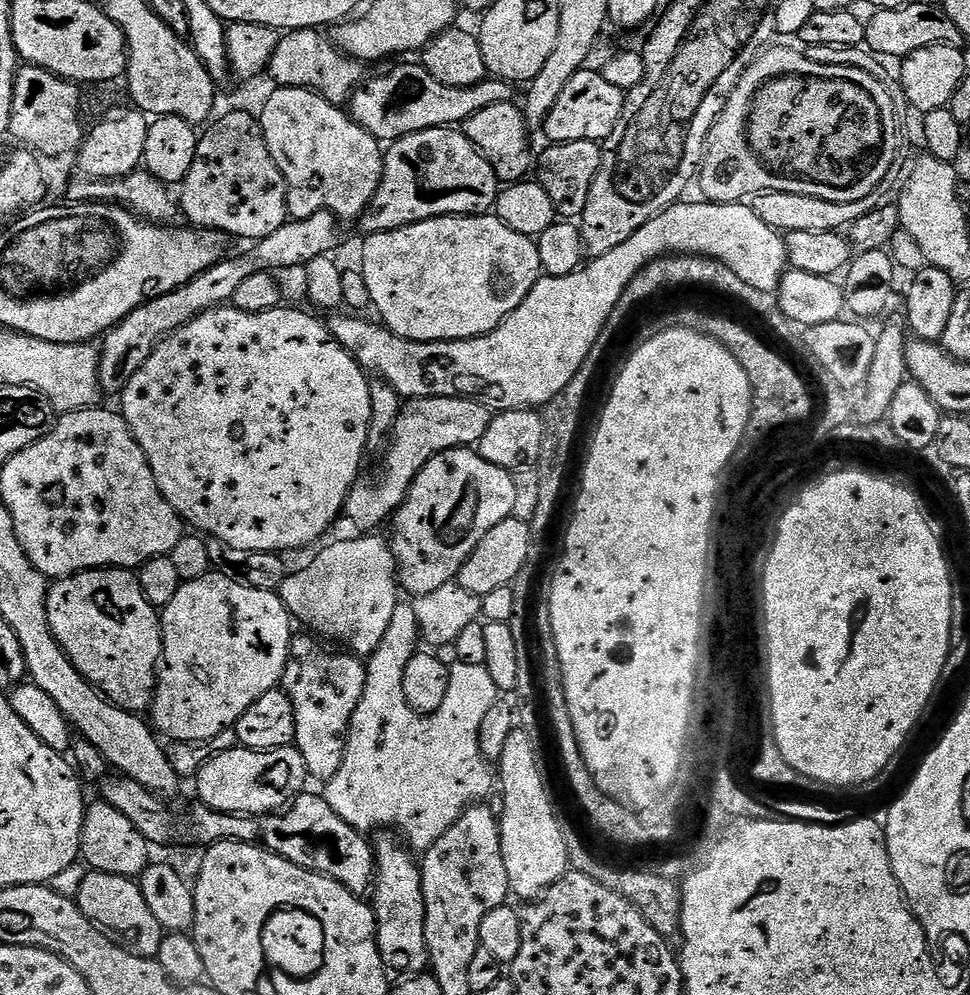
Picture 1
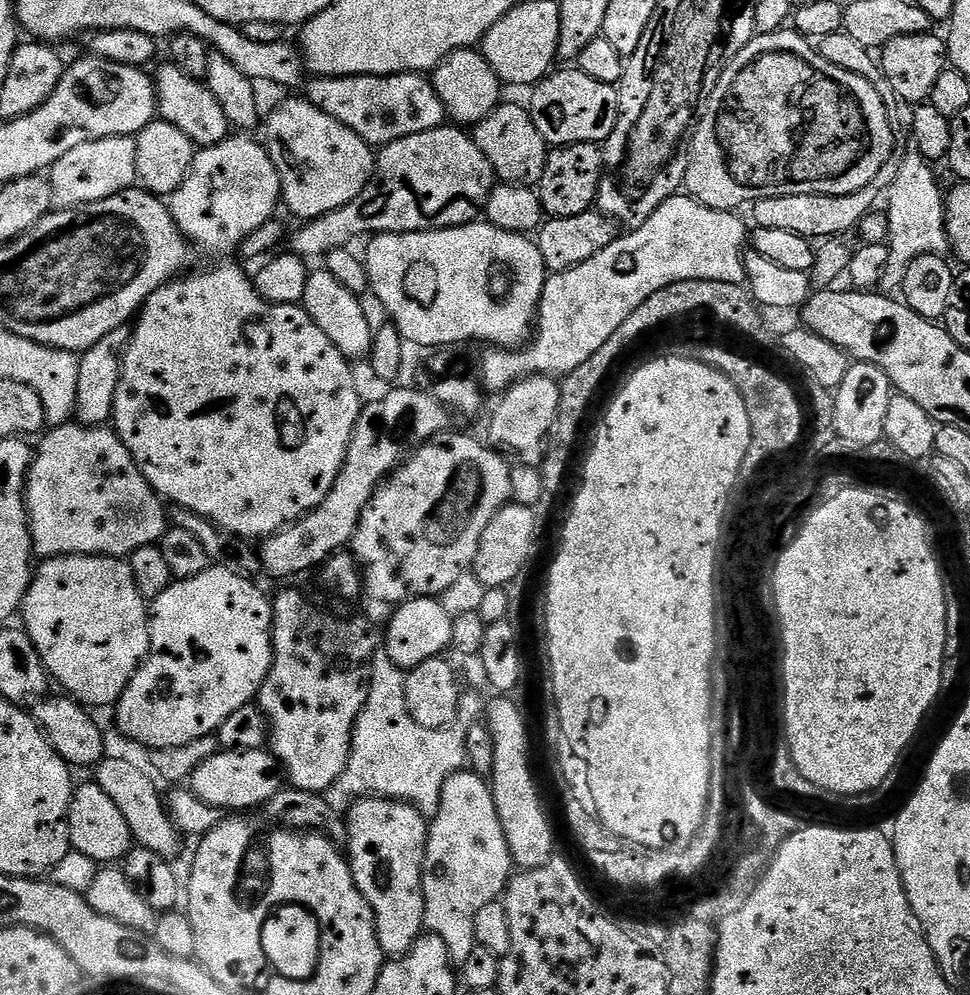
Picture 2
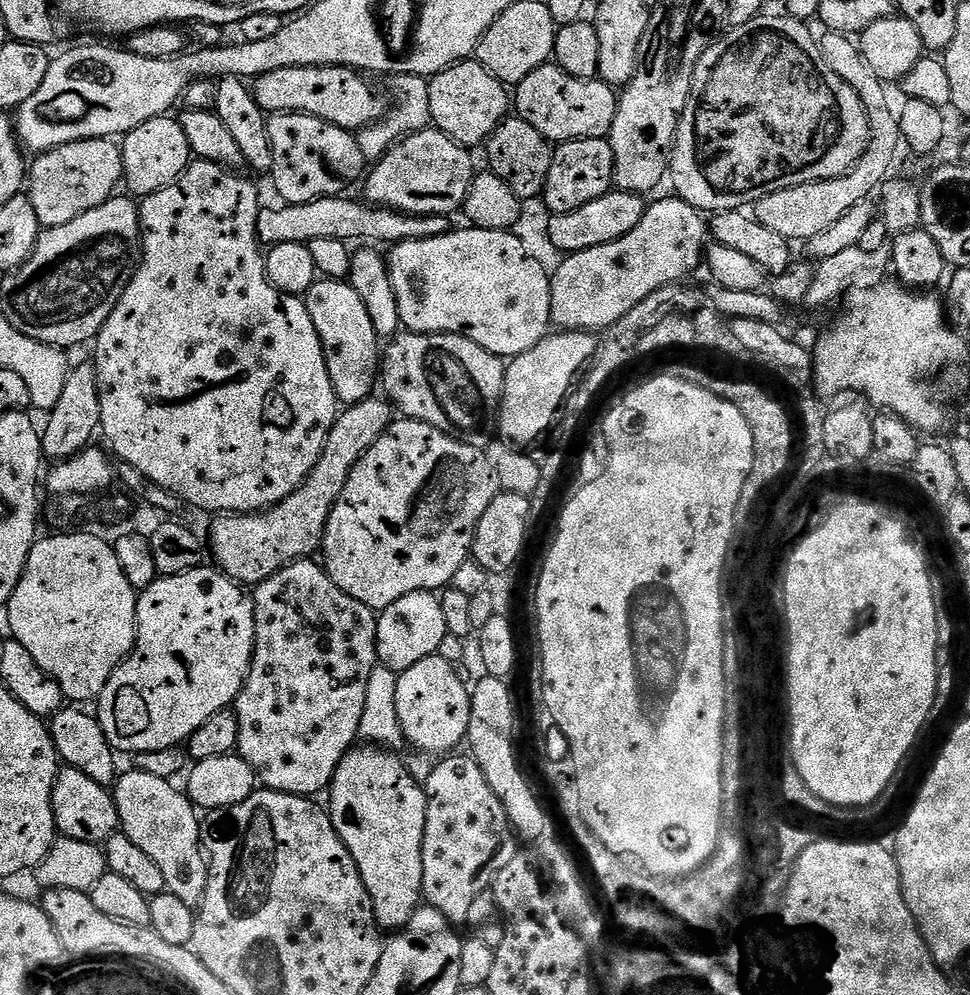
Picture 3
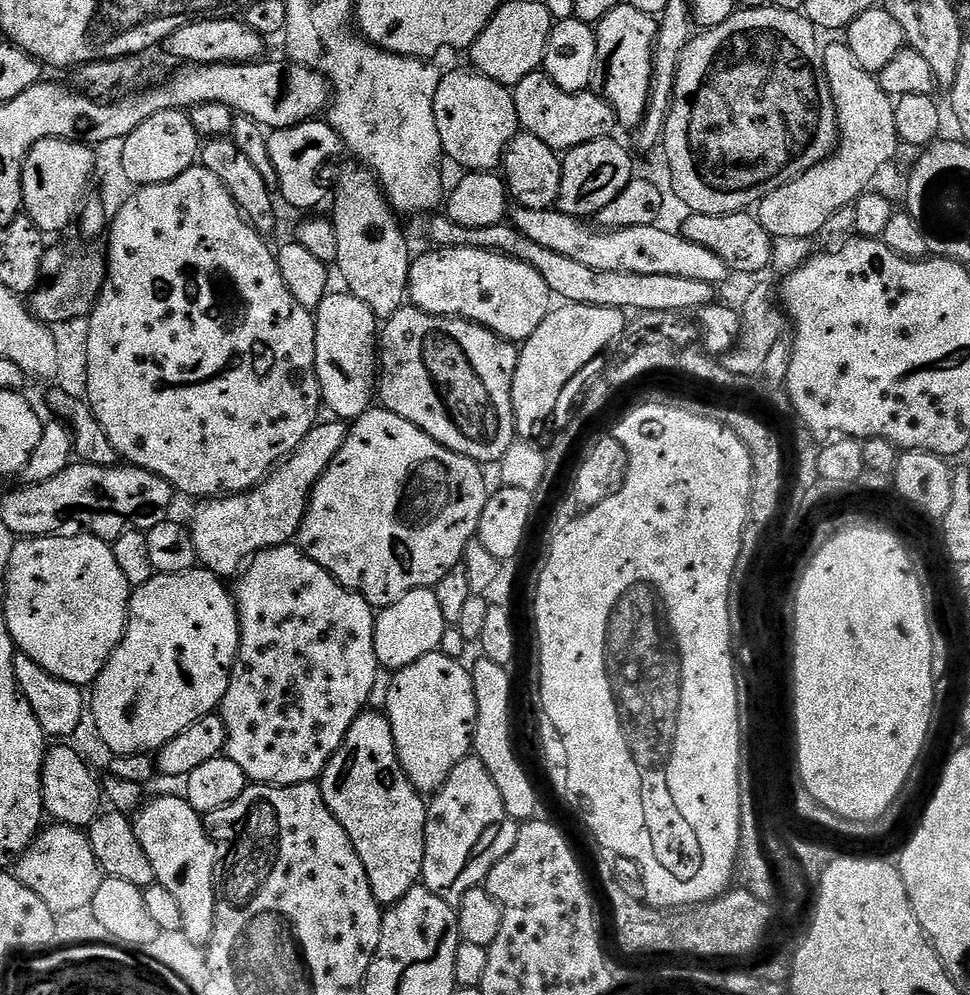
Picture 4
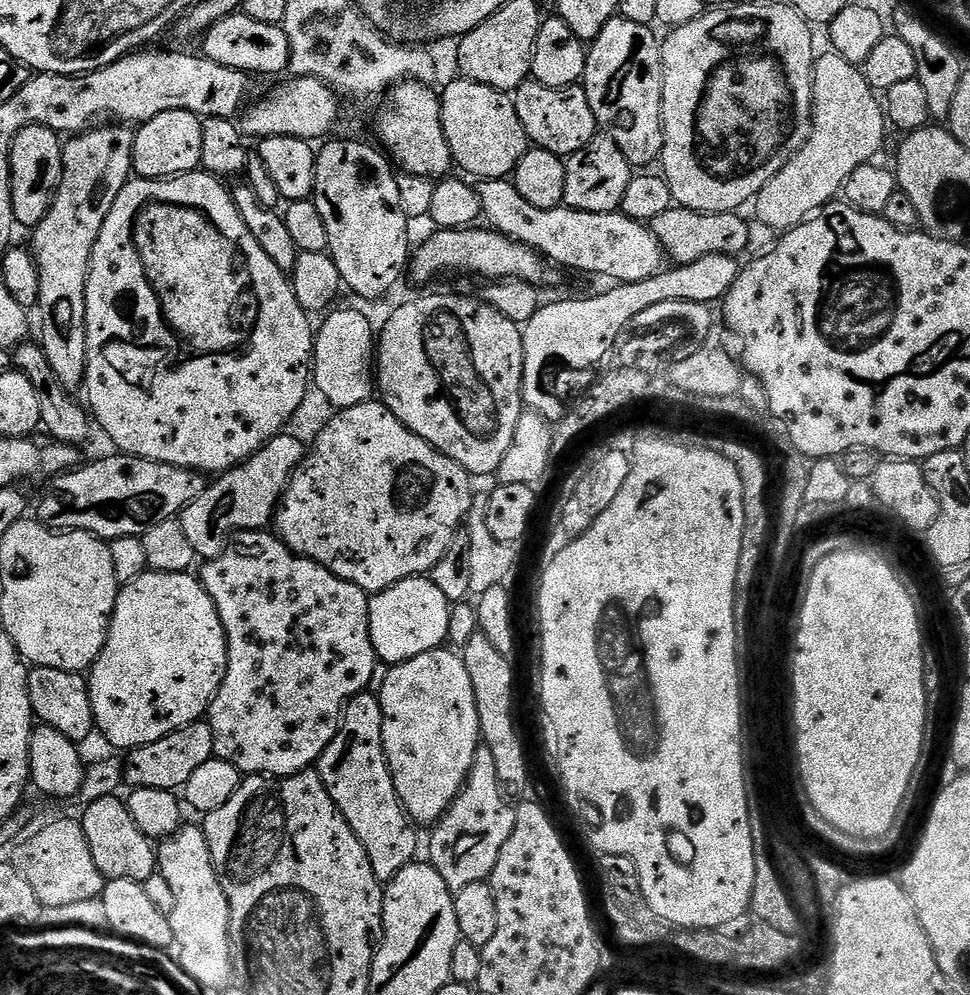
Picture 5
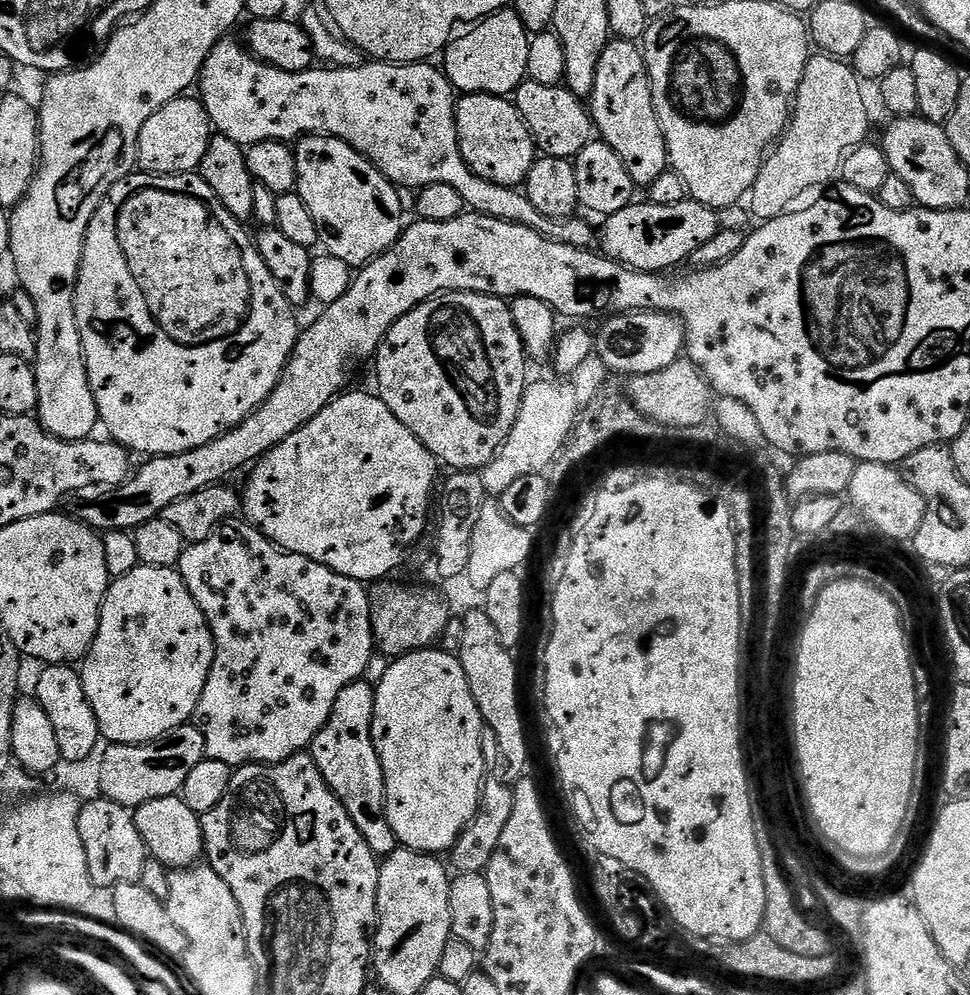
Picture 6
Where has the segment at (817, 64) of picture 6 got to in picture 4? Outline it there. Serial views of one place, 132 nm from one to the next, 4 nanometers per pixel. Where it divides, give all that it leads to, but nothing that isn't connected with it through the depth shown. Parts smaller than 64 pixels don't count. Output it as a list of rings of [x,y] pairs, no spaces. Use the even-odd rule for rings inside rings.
[[[846,42],[823,45],[824,69],[836,107],[840,135],[835,150],[818,166],[786,182],[761,200],[758,219],[773,238],[816,238],[838,210],[855,205],[856,199],[873,187],[876,175],[895,158],[898,137],[894,126],[893,97],[882,90],[873,73],[862,70]]]

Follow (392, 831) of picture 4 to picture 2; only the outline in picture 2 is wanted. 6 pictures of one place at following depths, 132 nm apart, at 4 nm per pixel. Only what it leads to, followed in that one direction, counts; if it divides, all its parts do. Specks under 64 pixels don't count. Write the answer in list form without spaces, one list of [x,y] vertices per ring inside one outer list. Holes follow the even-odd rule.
[[[362,796],[353,799],[346,813],[346,852],[352,865],[352,877],[374,914],[378,946],[388,958],[405,956],[425,931],[424,895],[420,887],[428,825],[425,813],[419,812],[414,805],[406,804],[402,800],[385,800],[383,796]]]

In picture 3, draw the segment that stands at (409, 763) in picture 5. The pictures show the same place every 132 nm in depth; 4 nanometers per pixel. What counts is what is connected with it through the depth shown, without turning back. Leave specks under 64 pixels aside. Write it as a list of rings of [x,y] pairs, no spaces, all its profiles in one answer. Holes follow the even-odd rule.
[[[442,655],[422,658],[396,678],[398,722],[404,731],[404,739],[409,745],[412,743],[416,747],[417,753],[432,758],[455,753],[459,749],[456,747],[465,743],[470,726],[472,693],[469,685],[464,685],[455,666]]]

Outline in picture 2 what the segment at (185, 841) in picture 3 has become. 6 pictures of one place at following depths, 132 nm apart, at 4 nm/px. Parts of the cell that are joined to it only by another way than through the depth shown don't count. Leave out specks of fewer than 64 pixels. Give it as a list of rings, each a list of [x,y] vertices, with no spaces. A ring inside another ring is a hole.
[[[111,756],[95,765],[94,783],[106,790],[106,794],[110,794],[110,802],[114,802],[118,810],[122,810],[122,818],[126,818],[126,826],[130,826],[132,839],[139,847],[149,848],[160,856],[172,858],[180,848],[182,836],[168,816],[165,797],[162,792],[160,796],[159,790],[156,789],[157,781],[143,767],[135,768],[128,760],[123,760],[120,756]]]

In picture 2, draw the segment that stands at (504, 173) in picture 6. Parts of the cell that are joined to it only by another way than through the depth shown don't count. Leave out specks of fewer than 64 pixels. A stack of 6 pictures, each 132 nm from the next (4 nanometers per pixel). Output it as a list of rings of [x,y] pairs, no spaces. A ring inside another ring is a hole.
[[[475,47],[459,48],[457,52],[451,52],[431,73],[430,79],[444,107],[445,117],[453,125],[481,124],[502,103],[502,81],[494,74],[490,62],[486,62],[483,51]]]

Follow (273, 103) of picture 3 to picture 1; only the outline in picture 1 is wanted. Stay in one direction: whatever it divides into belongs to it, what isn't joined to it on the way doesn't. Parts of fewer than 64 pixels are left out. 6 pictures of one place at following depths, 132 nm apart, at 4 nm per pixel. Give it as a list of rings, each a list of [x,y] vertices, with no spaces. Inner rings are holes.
[[[423,63],[400,64],[381,76],[365,79],[363,85],[356,89],[350,101],[350,115],[358,126],[367,130],[373,138],[381,142],[400,140],[403,136],[409,136],[415,132],[421,132],[427,128],[451,128],[463,125],[470,114],[478,114],[478,110],[486,110],[486,106],[498,106],[507,104],[513,99],[513,85],[506,80],[486,78],[474,86],[442,86],[434,74],[425,70]]]

